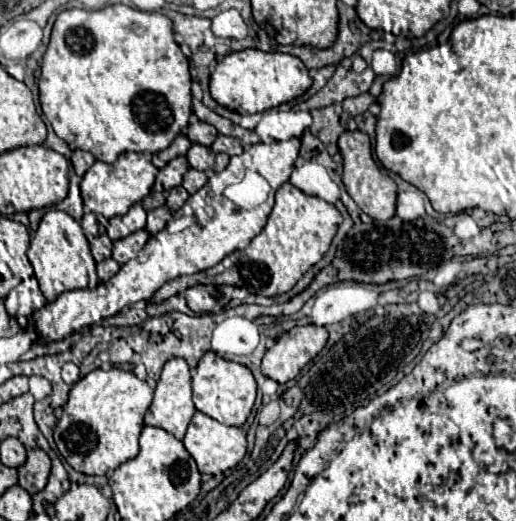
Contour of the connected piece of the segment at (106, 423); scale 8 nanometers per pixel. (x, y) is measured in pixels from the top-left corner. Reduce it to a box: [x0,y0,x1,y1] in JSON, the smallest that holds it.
[55,368,153,476]

